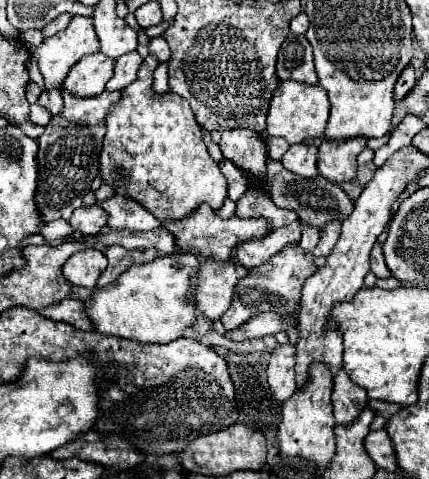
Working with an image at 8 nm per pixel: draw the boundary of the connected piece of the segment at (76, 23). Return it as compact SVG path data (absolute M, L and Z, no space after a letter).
M72 16L68 28L44 40L34 56L38 58L46 88L56 88L82 56L96 52L100 52L100 44L94 32L94 22L84 16Z

